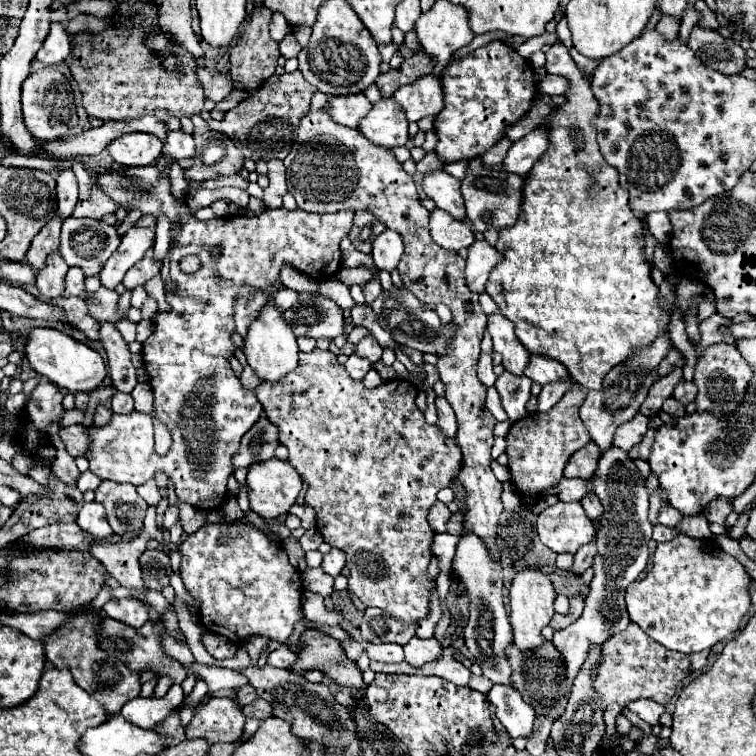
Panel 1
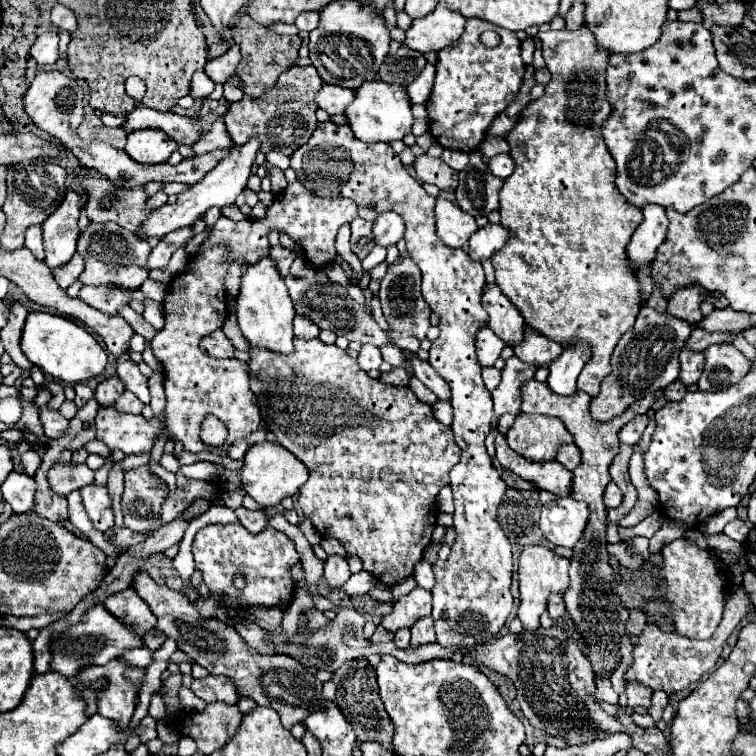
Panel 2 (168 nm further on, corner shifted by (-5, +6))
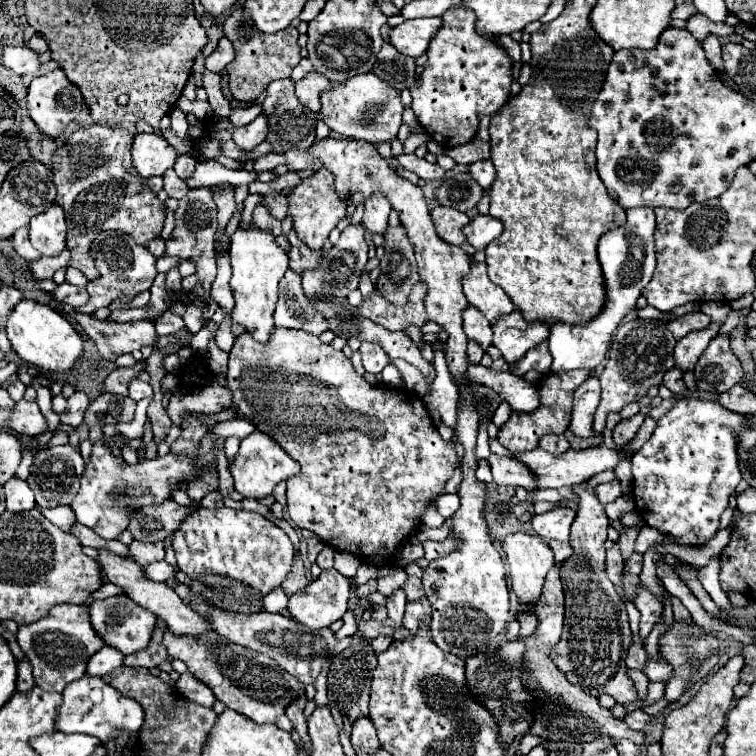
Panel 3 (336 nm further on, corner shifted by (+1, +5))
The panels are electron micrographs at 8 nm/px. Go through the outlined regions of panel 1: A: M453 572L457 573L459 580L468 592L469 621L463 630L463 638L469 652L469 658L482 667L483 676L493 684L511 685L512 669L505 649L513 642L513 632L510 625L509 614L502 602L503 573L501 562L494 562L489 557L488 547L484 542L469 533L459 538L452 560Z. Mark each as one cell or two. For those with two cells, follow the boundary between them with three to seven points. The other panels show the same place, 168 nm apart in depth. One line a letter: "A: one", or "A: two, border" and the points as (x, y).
A: one

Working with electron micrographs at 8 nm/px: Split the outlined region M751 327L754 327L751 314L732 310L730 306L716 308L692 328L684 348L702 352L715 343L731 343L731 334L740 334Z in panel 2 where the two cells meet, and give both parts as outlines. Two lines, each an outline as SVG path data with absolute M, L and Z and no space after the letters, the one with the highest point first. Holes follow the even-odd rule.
M729 306L726 309L714 309L710 315L704 316L696 327L707 332L740 334L754 326L751 323L751 314L732 310Z
M694 326L684 348L694 352L702 352L715 343L731 343L731 333L707 332Z

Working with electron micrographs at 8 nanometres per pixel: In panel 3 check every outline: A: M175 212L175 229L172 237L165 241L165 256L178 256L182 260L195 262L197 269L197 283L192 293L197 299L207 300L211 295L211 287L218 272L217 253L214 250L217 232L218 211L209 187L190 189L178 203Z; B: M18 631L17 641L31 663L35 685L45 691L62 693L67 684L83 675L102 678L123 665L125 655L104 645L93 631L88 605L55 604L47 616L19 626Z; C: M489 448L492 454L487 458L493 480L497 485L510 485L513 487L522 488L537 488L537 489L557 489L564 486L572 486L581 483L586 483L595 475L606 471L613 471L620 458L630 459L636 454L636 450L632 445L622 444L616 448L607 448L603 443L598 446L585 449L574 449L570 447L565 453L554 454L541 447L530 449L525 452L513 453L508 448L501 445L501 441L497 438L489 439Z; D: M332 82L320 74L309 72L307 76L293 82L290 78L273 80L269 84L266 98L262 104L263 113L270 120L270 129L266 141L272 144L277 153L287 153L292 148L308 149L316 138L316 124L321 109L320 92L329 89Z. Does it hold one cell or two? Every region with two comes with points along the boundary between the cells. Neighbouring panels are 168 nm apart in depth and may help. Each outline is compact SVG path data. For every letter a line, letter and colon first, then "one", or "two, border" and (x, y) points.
A: one
B: two, border (103, 644), (87, 660), (85, 674)
C: two, border (492, 454), (503, 455), (521, 462), (533, 474), (536, 486)
D: two, border (294, 82), (293, 90), (298, 101), (311, 111), (317, 113)

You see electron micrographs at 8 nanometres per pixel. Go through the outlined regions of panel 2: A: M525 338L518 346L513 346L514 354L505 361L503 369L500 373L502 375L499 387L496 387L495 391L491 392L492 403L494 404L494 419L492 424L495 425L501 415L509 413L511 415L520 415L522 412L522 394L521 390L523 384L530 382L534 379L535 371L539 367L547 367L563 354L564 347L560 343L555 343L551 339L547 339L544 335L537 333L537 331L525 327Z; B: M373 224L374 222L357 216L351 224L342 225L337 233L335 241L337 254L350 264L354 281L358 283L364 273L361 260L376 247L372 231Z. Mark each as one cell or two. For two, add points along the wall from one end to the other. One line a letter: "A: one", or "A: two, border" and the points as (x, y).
A: two, border (514, 353), (529, 365), (538, 367)
B: two, border (350, 224), (349, 248), (360, 260)

